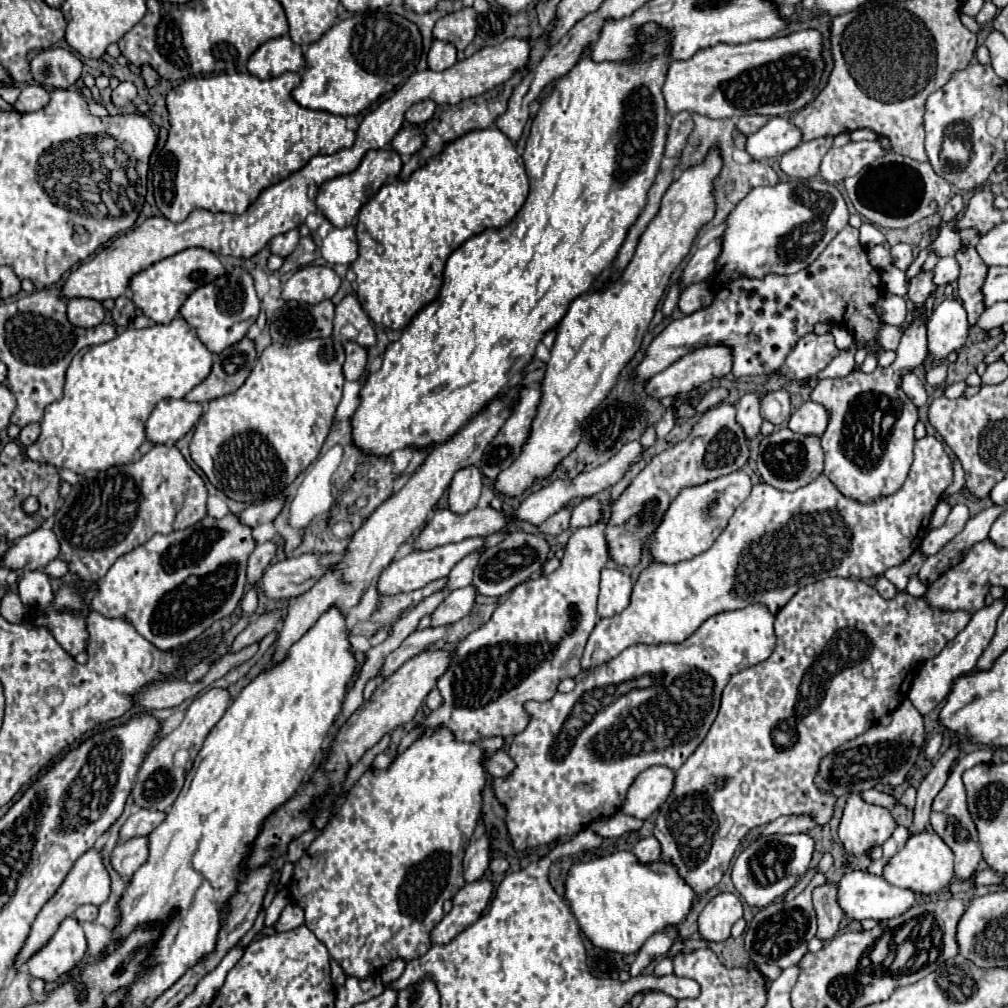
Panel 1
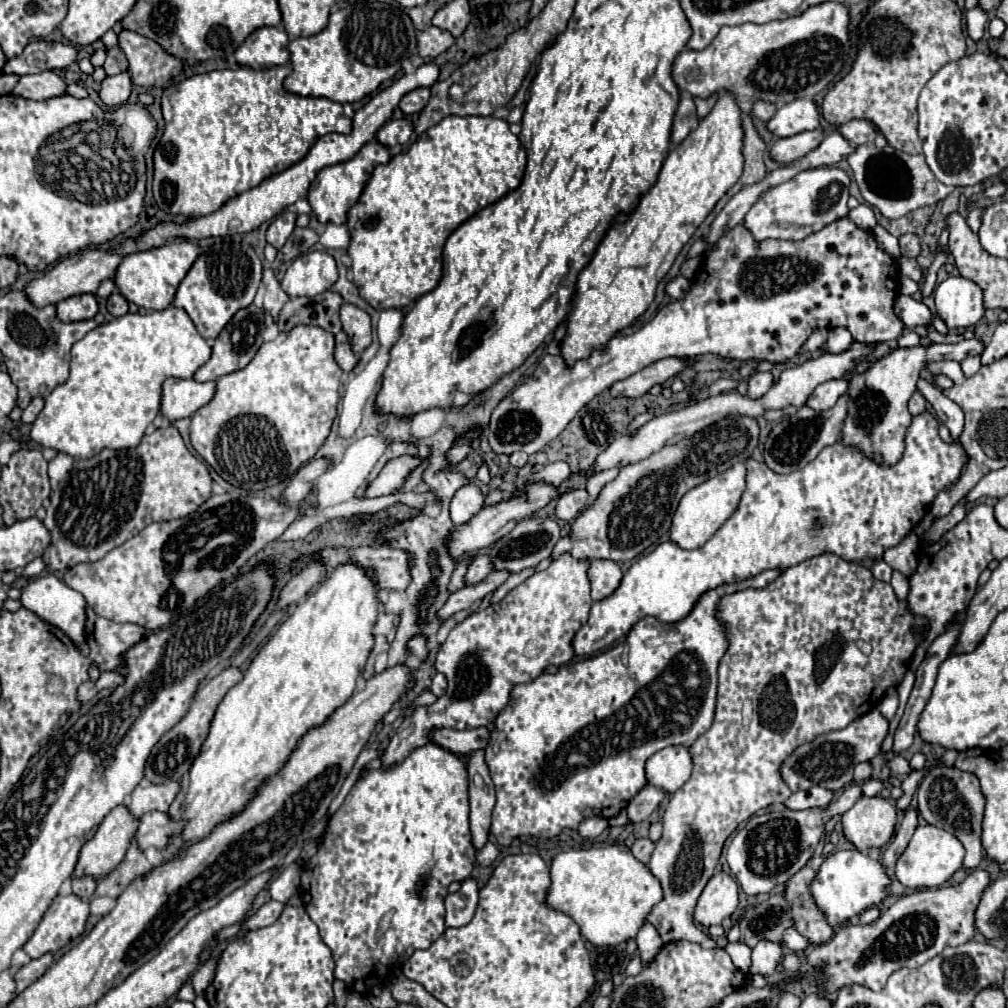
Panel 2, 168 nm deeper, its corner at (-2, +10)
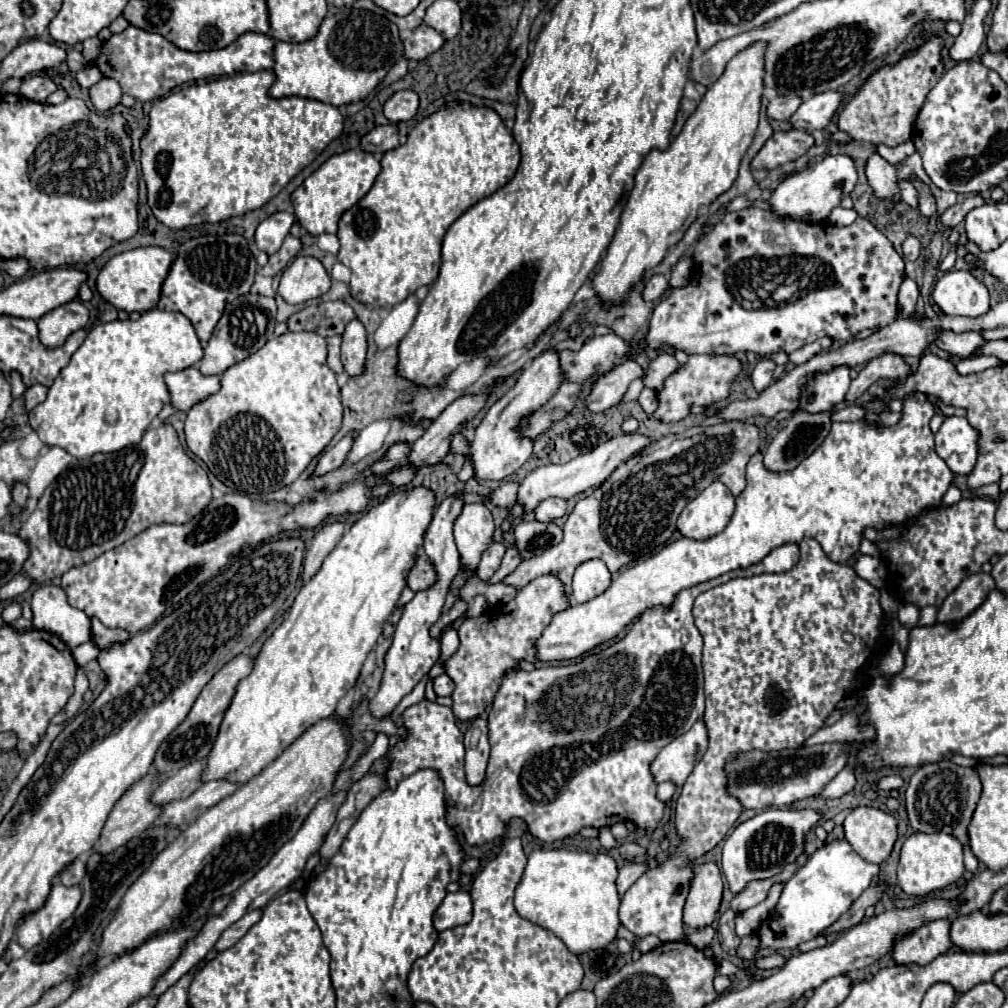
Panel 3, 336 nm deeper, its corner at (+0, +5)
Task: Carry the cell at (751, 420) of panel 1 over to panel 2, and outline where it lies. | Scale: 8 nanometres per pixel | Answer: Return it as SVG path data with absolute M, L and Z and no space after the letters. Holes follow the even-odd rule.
M756 372L756 374L752 374L752 378L748 382L748 396L750 398L760 398L762 394L768 392L772 382L774 382L772 372Z

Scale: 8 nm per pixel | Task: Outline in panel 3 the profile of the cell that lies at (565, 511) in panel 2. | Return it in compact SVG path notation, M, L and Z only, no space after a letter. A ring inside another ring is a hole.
M546 499L534 511L536 519L538 521L544 521L544 523L550 523L554 519L560 519L566 513L568 513L568 503L564 499Z

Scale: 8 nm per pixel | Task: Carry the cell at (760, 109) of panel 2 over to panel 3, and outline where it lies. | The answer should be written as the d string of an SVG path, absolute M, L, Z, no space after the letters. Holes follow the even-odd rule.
M776 97L768 103L766 115L770 119L782 119L784 121L798 109L800 103L802 103L802 99L798 99L798 97Z

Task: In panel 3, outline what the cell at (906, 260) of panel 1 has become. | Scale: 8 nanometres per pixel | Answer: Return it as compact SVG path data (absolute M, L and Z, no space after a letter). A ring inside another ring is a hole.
M908 237L908 239L902 243L902 251L904 251L906 259L916 261L918 255L920 255L920 241L918 241L916 237Z

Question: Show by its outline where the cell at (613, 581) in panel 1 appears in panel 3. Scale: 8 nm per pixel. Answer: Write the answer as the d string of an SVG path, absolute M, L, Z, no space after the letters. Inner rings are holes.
M600 559L586 561L574 573L572 597L576 603L586 603L592 597L604 593L610 587L610 583L612 583L612 575Z

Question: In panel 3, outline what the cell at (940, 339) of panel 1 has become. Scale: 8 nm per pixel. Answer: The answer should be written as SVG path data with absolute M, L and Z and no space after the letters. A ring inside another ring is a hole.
M946 271L932 291L934 303L944 315L980 317L990 309L990 295L970 271Z

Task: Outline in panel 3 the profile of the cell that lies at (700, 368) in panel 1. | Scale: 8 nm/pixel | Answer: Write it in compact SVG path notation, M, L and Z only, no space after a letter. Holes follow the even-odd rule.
M626 361L624 365L618 365L616 369L612 369L612 373L598 377L586 399L588 409L594 413L600 413L604 409L618 405L624 399L630 383L640 377L644 377L644 371L636 361Z

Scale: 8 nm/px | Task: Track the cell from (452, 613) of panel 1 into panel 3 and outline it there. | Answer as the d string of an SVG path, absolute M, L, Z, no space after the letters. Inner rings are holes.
M490 543L490 547L482 553L482 559L480 559L480 565L478 565L478 569L476 569L476 575L482 579L482 581L488 581L492 575L494 575L494 571L498 569L498 565L500 565L500 561L502 561L502 557L504 557L504 545L500 545L500 543Z

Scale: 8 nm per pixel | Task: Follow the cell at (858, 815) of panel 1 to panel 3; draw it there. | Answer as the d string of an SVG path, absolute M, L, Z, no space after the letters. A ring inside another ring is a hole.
M856 807L844 819L846 841L868 863L888 859L896 841L896 819L876 807Z

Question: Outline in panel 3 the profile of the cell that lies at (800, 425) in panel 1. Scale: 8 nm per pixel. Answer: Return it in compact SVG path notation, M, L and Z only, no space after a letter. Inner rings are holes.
M838 367L830 373L816 375L802 389L800 409L808 411L808 413L832 411L838 403L844 401L848 387L850 387L848 367Z

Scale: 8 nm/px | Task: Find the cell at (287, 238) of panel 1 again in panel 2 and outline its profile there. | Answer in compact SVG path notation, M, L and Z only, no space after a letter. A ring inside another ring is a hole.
M284 210L282 214L278 214L278 216L270 222L270 226L268 226L268 230L266 230L266 240L268 240L268 244L272 244L274 248L282 248L284 242L288 240L288 236L290 236L292 230L294 230L294 222L296 222L296 214L294 214L294 212Z

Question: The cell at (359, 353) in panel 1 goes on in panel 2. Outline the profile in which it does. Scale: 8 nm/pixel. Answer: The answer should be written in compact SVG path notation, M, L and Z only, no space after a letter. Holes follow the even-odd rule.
M344 332L336 334L336 350L334 350L334 360L344 372L352 372L354 366L358 364L358 356L352 352L348 336Z

